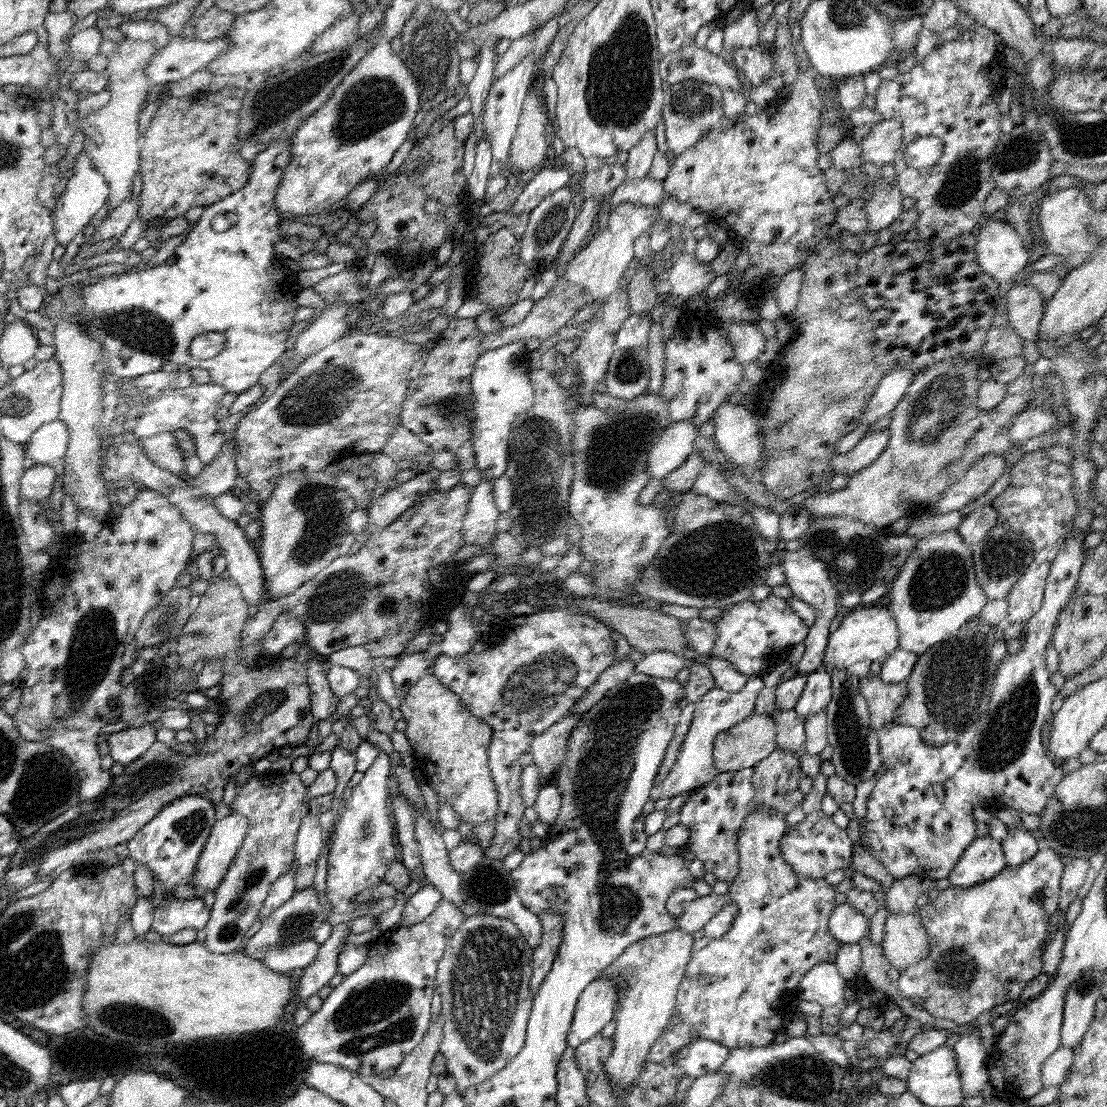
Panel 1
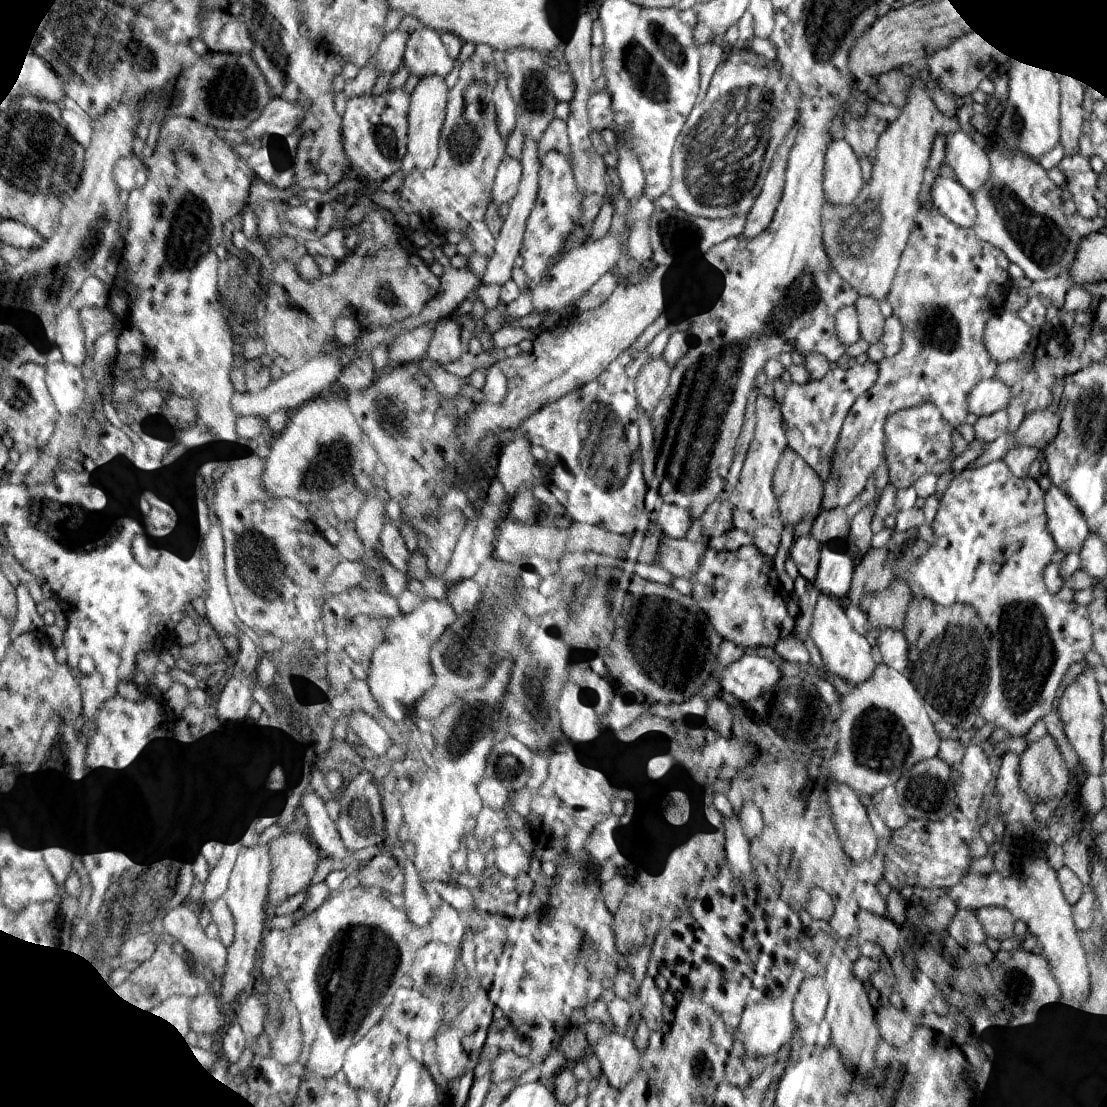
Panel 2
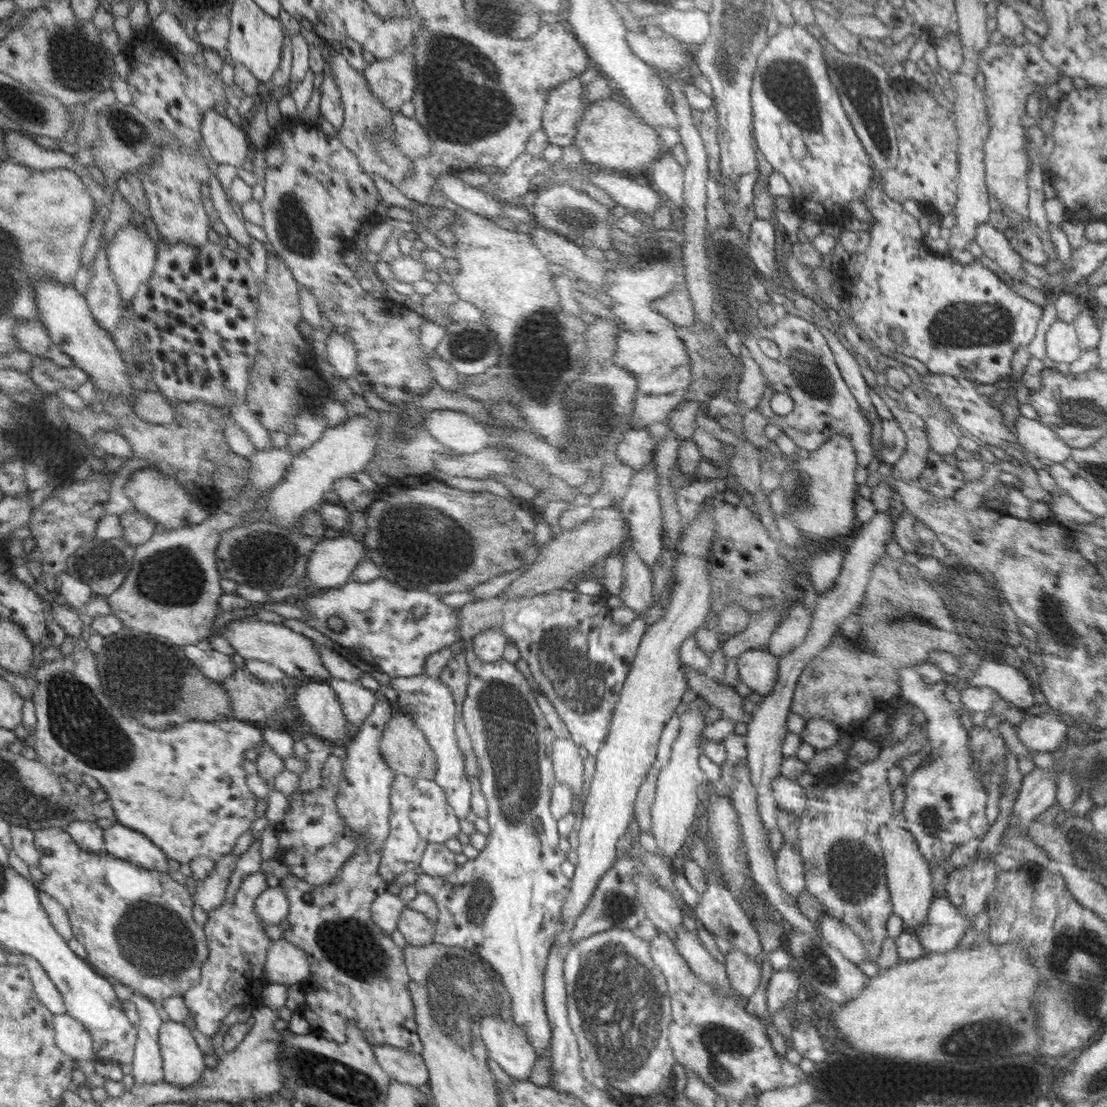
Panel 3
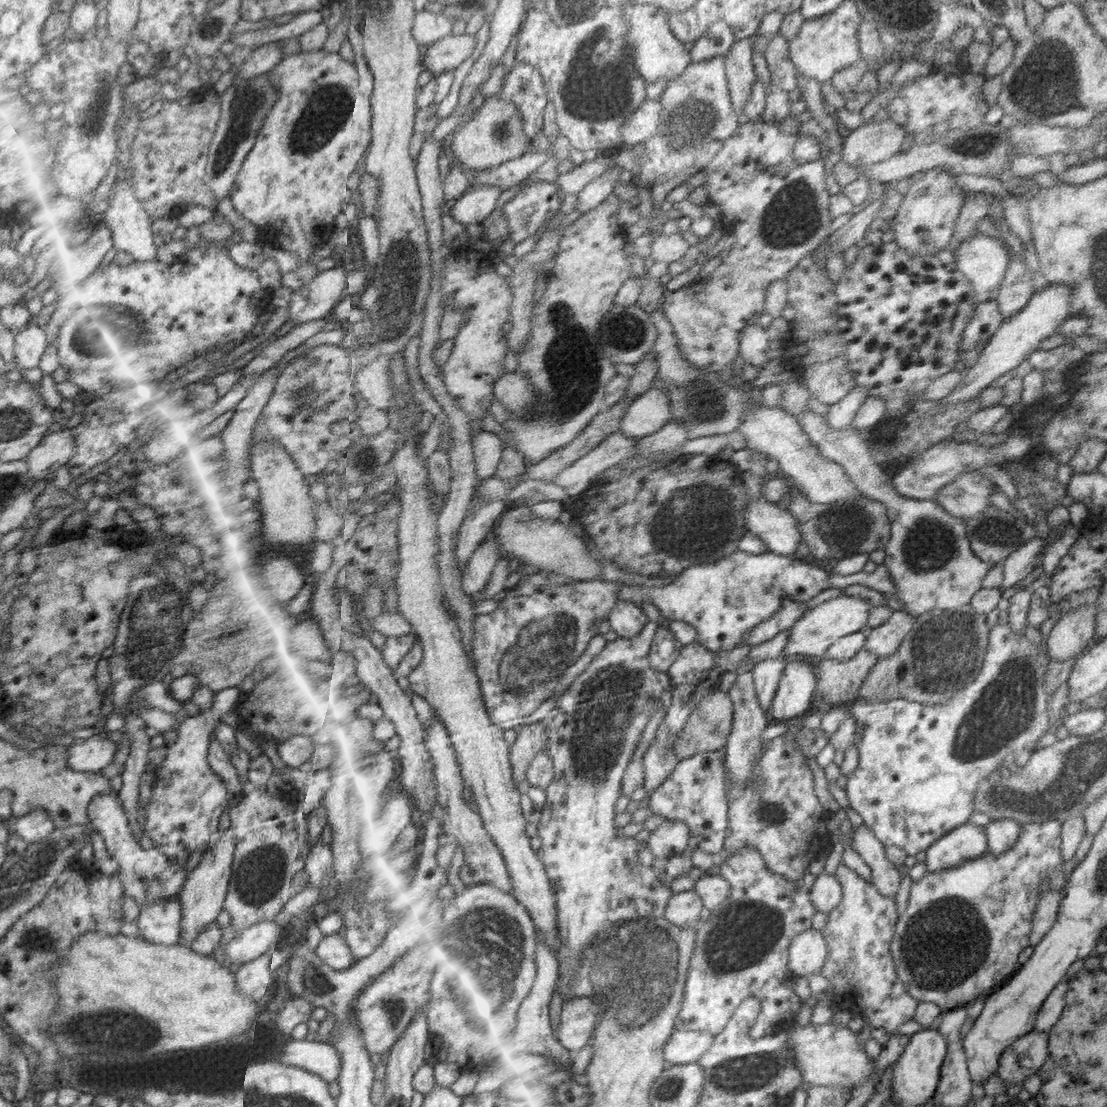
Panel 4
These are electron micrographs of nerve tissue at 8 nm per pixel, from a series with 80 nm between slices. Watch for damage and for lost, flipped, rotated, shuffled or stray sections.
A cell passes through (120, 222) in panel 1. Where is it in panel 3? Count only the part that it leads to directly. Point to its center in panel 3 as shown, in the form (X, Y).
(994, 245)

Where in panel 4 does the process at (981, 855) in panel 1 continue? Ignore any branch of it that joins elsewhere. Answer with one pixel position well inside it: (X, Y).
(968, 843)

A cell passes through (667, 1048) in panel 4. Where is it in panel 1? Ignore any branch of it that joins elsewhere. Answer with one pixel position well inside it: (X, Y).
(703, 1057)

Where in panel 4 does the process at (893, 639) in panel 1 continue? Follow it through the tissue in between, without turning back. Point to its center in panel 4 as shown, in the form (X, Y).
(819, 628)

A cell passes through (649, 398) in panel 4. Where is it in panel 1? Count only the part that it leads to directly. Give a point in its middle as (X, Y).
(677, 445)

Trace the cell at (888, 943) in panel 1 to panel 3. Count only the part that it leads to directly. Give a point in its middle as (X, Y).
(209, 894)

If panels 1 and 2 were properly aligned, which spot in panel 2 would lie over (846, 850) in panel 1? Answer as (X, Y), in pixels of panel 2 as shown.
(952, 462)

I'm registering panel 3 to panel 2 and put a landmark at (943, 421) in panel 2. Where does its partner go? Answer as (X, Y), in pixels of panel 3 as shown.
(294, 869)

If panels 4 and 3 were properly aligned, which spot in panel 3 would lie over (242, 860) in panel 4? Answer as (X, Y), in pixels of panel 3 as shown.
(874, 855)

